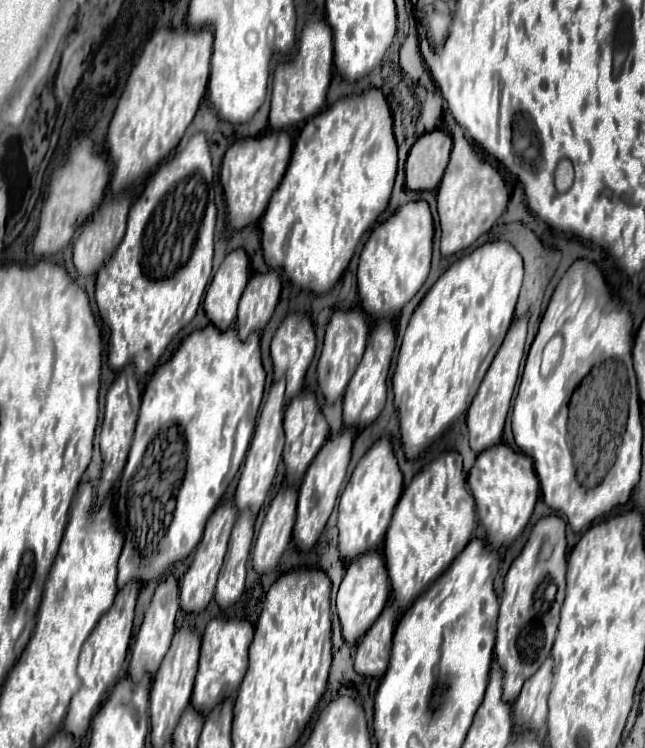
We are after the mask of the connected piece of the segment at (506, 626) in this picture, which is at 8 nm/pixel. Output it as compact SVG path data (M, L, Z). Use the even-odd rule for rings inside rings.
M544 517L540 519L534 527L532 533L522 549L522 553L514 559L514 563L508 569L508 575L504 579L504 593L502 593L502 603L500 603L500 615L498 615L498 627L496 627L496 661L500 663L500 667L504 669L504 701L512 703L524 681L542 665L542 661L550 655L554 637L556 637L556 627L558 627L558 617L560 617L560 607L564 601L564 587L566 587L566 547L562 551L558 551L558 543L564 543L564 529L558 531L558 527L552 525L552 519L558 517ZM548 537L552 539L552 543L556 543L554 547L554 555L546 561L546 563L538 563L538 549L542 539ZM554 573L554 577L558 579L558 595L554 599L554 603L550 605L550 611L546 611L546 615L536 615L534 609L534 593L536 587Z

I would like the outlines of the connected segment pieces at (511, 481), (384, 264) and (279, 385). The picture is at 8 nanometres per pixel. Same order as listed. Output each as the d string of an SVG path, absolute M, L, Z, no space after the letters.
M504 443L494 445L478 455L468 473L468 487L476 501L478 519L486 529L486 539L494 547L510 545L524 531L540 489L534 471L534 461L528 455L512 451Z
M426 201L400 205L384 223L372 229L358 261L358 293L362 309L374 319L394 319L400 309L416 295L430 271L434 221Z
M274 381L268 397L260 409L258 421L256 421L256 429L254 429L254 437L252 443L248 447L246 459L244 459L244 469L236 487L236 507L238 511L244 509L252 509L254 513L260 511L268 489L272 487L272 479L276 475L276 467L282 455L282 447L284 447L284 431L282 431L282 415L284 415L284 381Z

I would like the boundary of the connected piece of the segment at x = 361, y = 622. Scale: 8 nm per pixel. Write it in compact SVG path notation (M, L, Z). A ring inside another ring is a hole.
M370 551L348 563L346 575L340 583L338 599L336 599L336 607L338 607L338 615L342 623L342 635L348 643L356 643L370 629L370 625L378 619L378 613L382 613L388 601L388 595L390 595L388 573L386 573L386 563L380 553Z

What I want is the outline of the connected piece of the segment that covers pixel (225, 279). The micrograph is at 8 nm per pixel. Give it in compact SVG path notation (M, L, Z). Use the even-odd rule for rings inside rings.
M234 249L218 267L204 299L206 317L216 329L228 329L236 321L238 299L248 281L248 255Z

